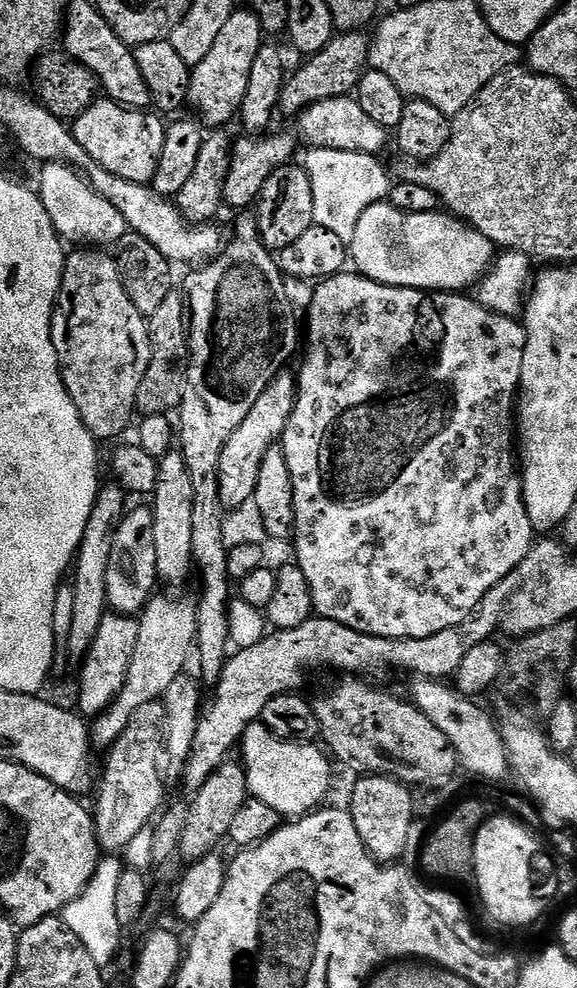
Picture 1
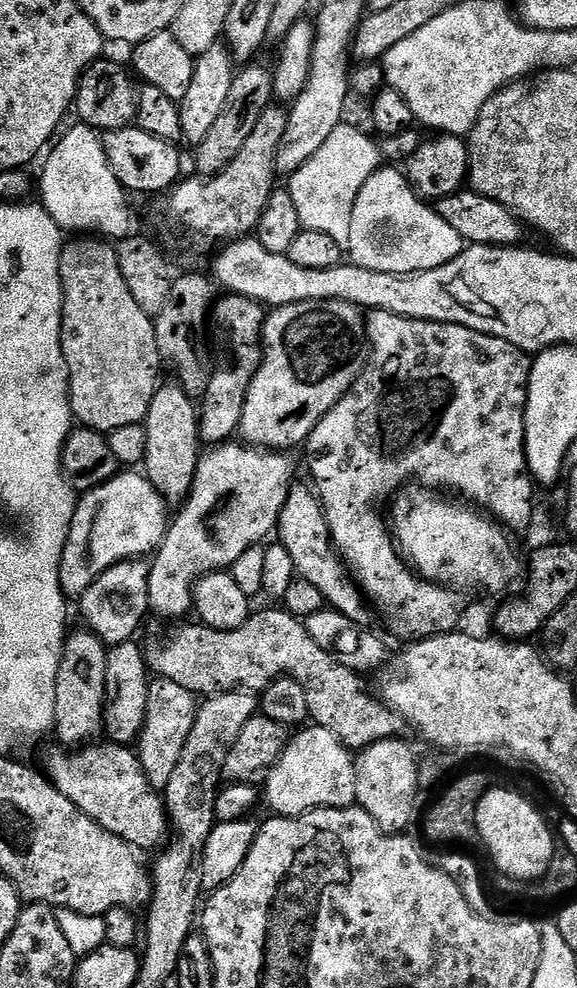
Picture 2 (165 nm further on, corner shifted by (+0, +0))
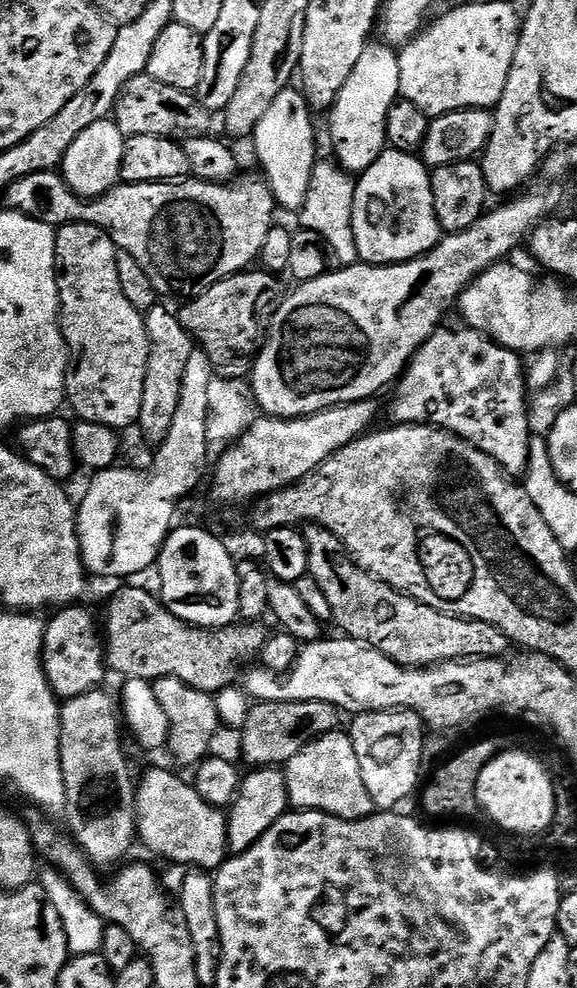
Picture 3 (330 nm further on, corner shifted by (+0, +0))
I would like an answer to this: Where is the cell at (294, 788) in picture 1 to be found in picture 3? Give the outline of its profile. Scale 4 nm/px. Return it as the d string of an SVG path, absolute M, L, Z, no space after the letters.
M337 730L311 740L283 769L288 782L288 802L293 809L328 812L344 820L364 820L373 815L374 805L366 782L362 782L362 766L354 754L354 742L347 731Z

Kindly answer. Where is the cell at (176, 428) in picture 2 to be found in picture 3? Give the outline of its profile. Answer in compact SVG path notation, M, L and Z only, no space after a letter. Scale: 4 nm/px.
M163 306L151 308L146 313L144 326L148 335L148 365L146 382L142 390L142 414L138 421L138 429L140 428L146 443L157 446L163 442L170 431L170 426L173 425L182 391L183 375L186 372L186 362L189 361L194 349L194 341L191 334L182 326L179 315Z

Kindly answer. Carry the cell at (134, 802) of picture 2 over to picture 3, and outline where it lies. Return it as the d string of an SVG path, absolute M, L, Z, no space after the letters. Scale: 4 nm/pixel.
M152 768L144 777L139 777L136 784L136 830L139 843L145 844L156 856L164 860L173 860L176 864L215 870L221 868L228 859L228 817L225 809L210 806L198 794L191 783L188 784L180 776L167 772L164 768Z

